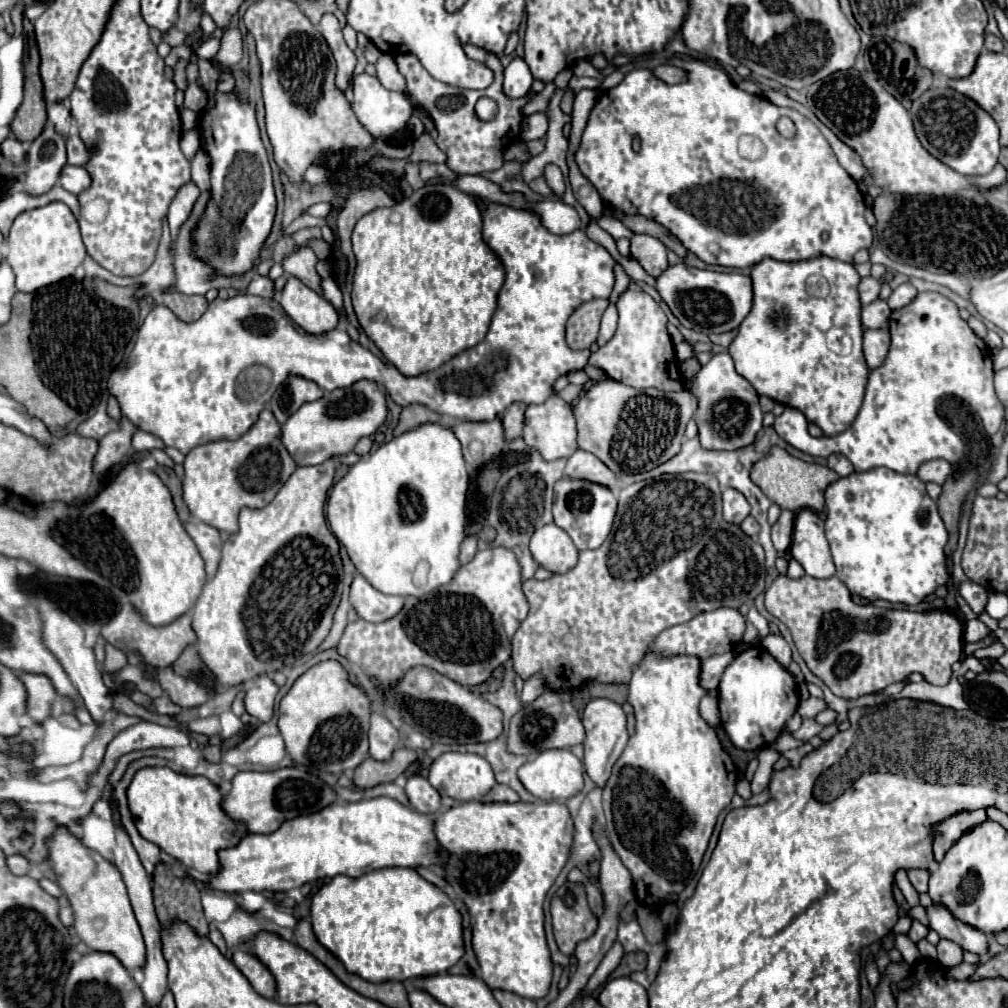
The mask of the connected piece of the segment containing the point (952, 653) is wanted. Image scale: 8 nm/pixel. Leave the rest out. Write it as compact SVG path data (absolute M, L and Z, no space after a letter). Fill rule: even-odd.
M779 575L765 591L765 607L787 625L811 673L845 699L881 691L913 671L921 673L933 685L947 685L951 665L963 653L963 621L957 615L945 609L915 613L857 605L837 577L815 579L803 575L791 579Z

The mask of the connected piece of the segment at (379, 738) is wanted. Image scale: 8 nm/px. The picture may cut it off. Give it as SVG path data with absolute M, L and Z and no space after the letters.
M371 715L371 729L369 729L369 755L373 759L385 761L391 759L391 753L401 745L399 731L381 715Z

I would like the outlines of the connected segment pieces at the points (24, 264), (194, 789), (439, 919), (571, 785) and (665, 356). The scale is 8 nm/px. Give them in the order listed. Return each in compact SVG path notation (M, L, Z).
M61 201L17 215L7 237L7 263L15 273L15 285L23 293L37 291L61 279L67 279L85 259L85 245L81 241L79 223L71 209Z
M145 767L133 777L127 799L133 821L145 839L159 845L173 859L205 875L219 873L221 865L217 853L221 849L235 847L249 835L243 823L233 821L223 811L223 793L205 777L175 773L169 767Z
M387 867L365 873L357 879L347 875L333 877L311 899L311 923L319 943L341 959L349 973L355 973L371 983L437 975L453 967L465 953L459 909L447 893L425 881L415 869L409 871L403 867Z
M549 749L549 751L543 751L535 757L535 761L527 761L521 769L519 769L519 779L521 783L525 785L525 789L535 795L537 799L541 801L565 801L573 795L577 795L581 789L583 789L583 765L581 761L569 751L569 749Z
M633 289L621 293L615 305L619 311L617 331L607 345L591 353L589 365L605 371L609 379L637 389L655 387L659 391L683 391L679 361L667 333L667 315L663 313L663 309L649 293Z

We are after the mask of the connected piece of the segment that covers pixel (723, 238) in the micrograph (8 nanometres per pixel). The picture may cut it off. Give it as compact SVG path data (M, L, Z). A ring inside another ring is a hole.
M672 57L670 63L685 69L685 83L667 85L659 81L653 71L635 69L627 73L619 85L601 93L589 113L575 161L605 203L625 215L643 215L657 221L667 227L687 251L709 265L721 267L743 269L765 257L801 261L817 255L853 263L855 251L871 247L873 233L863 217L863 193L839 165L827 139L807 117L795 109L777 107L761 95L741 91L721 69L709 67L702 60ZM783 115L791 117L797 127L791 139L785 139L775 127ZM745 135L763 143L765 149L761 157L747 159L741 155L739 139ZM633 137L641 139L637 153L631 149ZM711 245L717 245L719 251L711 253Z

